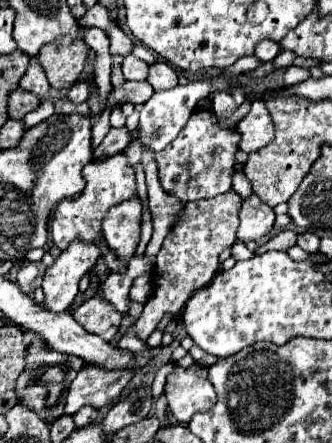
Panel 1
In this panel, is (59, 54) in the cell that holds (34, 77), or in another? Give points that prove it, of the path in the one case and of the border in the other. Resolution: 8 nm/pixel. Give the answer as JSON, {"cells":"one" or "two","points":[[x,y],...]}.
{"cells":"two","points":[[38,56],[38,62],[41,64],[41,67],[44,69],[44,72],[46,73],[48,82],[50,83],[50,88]]}

